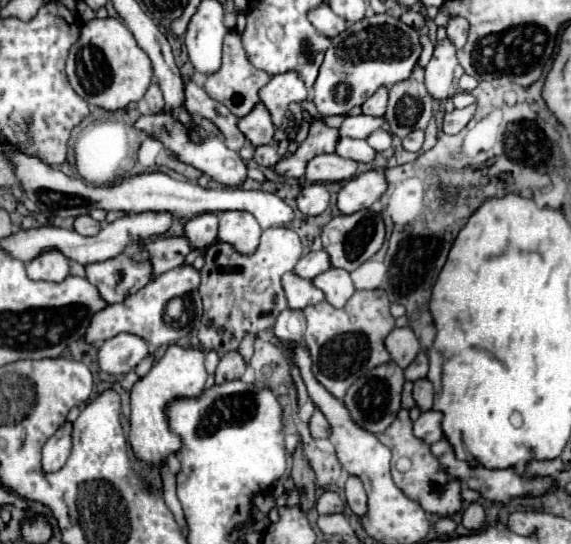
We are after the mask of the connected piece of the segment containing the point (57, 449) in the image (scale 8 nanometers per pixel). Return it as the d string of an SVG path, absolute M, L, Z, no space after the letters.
M65 421L55 431L55 435L45 443L43 447L43 469L45 471L59 471L65 465L67 457L71 455L71 447L73 447L71 431L73 431L73 423Z

